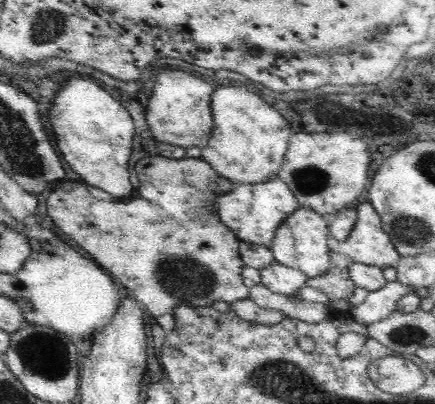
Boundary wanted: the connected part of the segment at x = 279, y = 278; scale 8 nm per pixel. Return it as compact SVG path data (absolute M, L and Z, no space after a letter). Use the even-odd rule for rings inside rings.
M274 262L260 270L261 283L273 292L294 298L307 285L308 276L299 269Z

